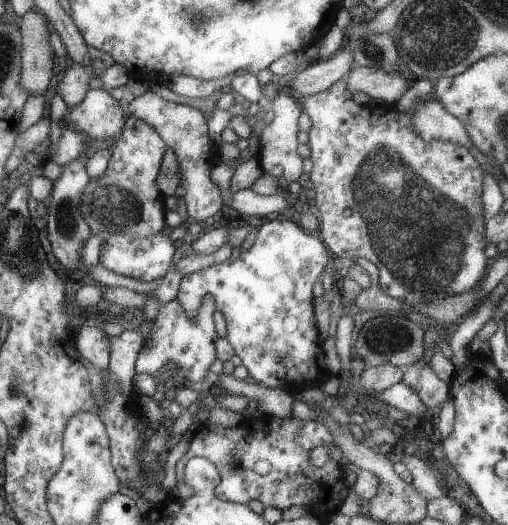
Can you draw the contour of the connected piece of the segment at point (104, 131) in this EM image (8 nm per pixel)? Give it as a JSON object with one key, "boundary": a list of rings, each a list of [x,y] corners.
{"boundary":[[[89,88],[78,104],[66,107],[66,113],[58,121],[58,124],[63,129],[89,133],[96,140],[107,139],[115,135],[118,131],[122,131],[125,120],[126,115],[121,105],[117,100],[113,99],[106,89]]]}

